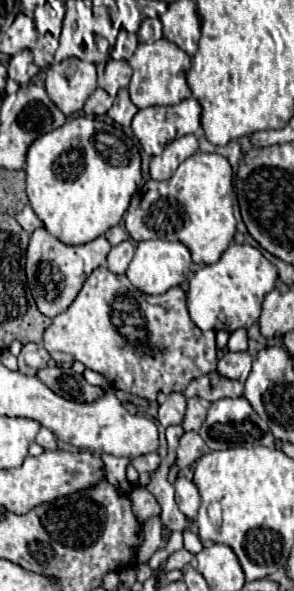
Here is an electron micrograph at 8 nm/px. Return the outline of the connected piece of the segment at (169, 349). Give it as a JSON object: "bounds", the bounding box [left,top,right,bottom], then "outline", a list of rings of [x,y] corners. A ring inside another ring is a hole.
{"bounds":[43,267,217,401],"outline":[[[97,267],[87,277],[83,289],[79,291],[71,307],[57,315],[49,329],[45,331],[43,345],[55,362],[81,361],[85,367],[101,373],[113,387],[123,389],[135,397],[143,397],[147,401],[155,401],[157,393],[161,391],[163,385],[161,369],[165,367],[187,371],[187,383],[215,371],[217,367],[215,349],[207,347],[203,331],[189,319],[185,307],[185,293],[181,287],[173,287],[171,291],[155,297],[153,301],[141,291],[137,291],[125,275],[115,275],[107,267]]]}

